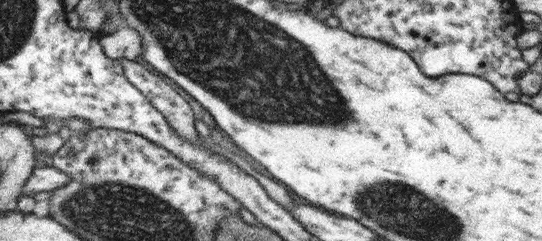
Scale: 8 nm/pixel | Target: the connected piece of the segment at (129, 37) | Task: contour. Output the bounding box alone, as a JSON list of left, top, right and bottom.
[99,26,141,62]

